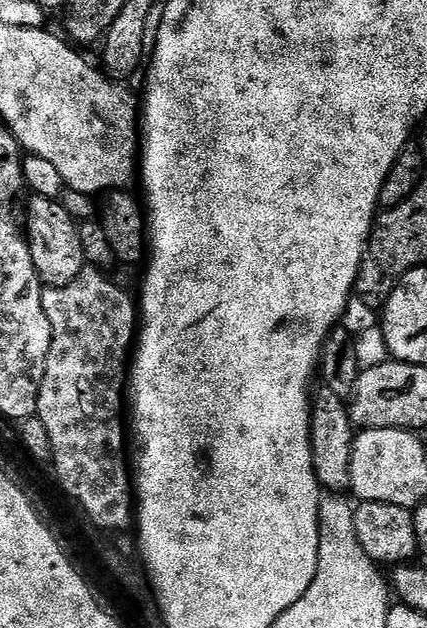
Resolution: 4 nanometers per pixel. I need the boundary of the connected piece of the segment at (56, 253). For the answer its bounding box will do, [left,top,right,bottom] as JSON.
[23,196,87,287]

